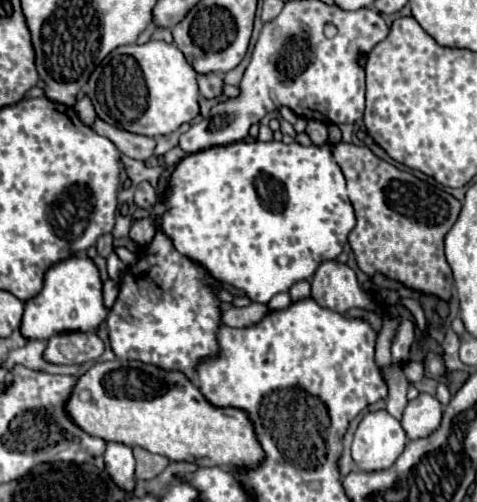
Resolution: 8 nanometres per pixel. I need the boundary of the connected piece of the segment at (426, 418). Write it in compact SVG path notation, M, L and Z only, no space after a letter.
M419 393L417 399L407 403L401 425L409 439L421 439L437 431L441 419L443 419L443 405L435 397Z

